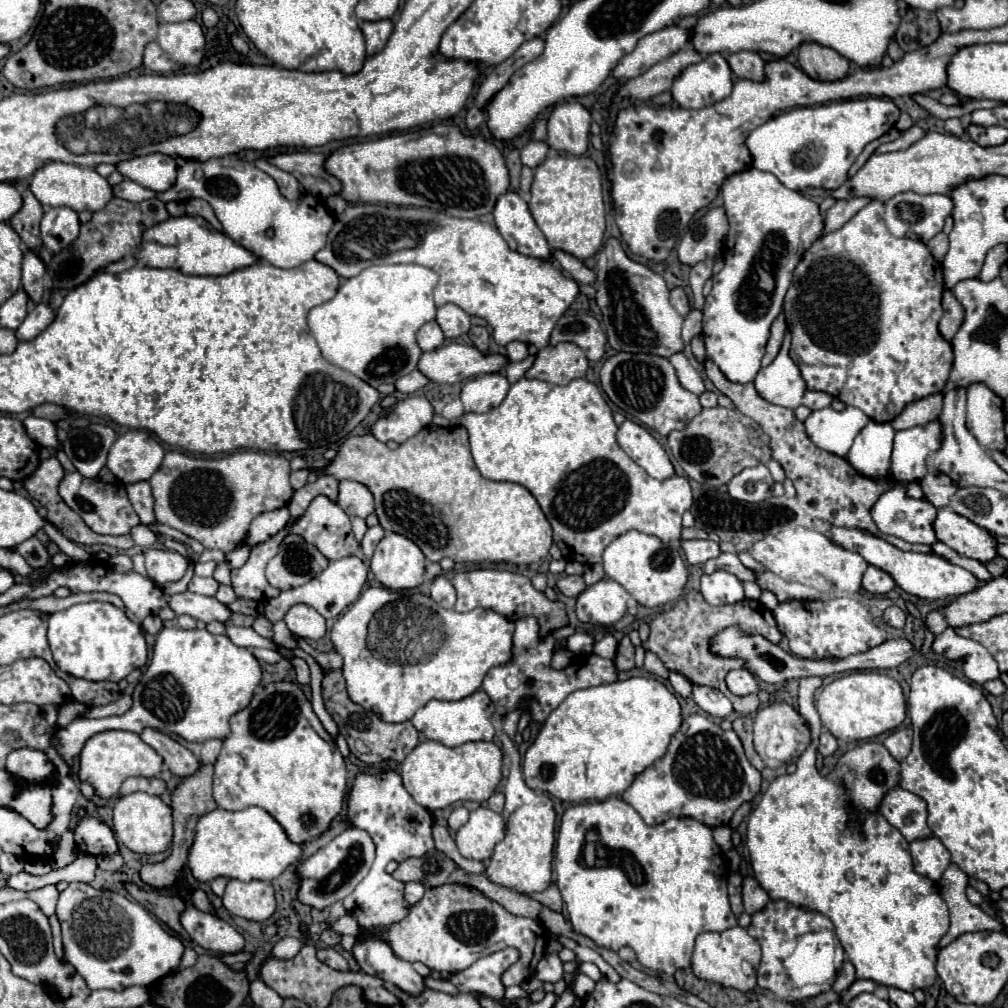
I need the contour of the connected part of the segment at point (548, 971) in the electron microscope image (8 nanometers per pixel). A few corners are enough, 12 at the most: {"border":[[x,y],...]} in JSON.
{"border":[[544,956],[536,968],[542,982],[562,978],[562,960]]}

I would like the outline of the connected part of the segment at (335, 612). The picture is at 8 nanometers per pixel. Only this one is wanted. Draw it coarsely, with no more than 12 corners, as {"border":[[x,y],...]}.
{"border":[[360,556],[328,564],[308,584],[264,602],[270,622],[292,604],[324,618],[340,616],[360,596],[368,568]]}

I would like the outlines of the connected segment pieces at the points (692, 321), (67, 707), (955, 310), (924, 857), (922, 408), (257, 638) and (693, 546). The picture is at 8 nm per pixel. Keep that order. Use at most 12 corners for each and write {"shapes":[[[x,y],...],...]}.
{"shapes":[[[694,309],[684,319],[682,339],[702,332],[702,312]],[[66,702],[58,712],[56,726],[62,728],[86,712],[86,706]],[[950,290],[942,294],[944,316],[938,330],[952,340],[964,320],[964,308]],[[936,836],[910,842],[914,870],[934,882],[950,864]],[[942,394],[908,404],[890,424],[906,430],[936,420]],[[226,626],[236,646],[272,648],[276,646],[252,628]],[[682,540],[690,564],[704,564],[720,556],[712,540]]]}

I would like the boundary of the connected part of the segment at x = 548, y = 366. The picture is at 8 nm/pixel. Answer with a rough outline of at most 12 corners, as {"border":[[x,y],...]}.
{"border":[[572,342],[542,348],[526,376],[566,386],[588,370]]}

